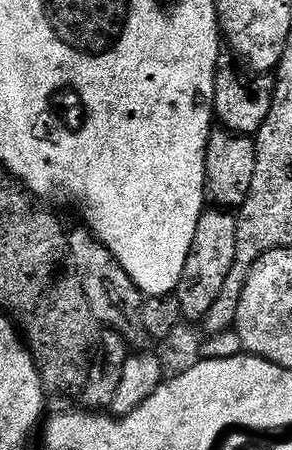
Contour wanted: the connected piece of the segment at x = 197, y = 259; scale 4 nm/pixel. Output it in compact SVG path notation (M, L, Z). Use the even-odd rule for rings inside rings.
M203 209L196 224L196 236L192 236L192 248L188 248L188 260L184 264L184 272L180 276L180 284L176 291L182 317L187 323L201 323L208 316L208 308L212 308L212 304L219 301L220 288L224 288L224 279L228 277L228 272L232 272L232 264L236 260L237 227L237 217L229 209Z

